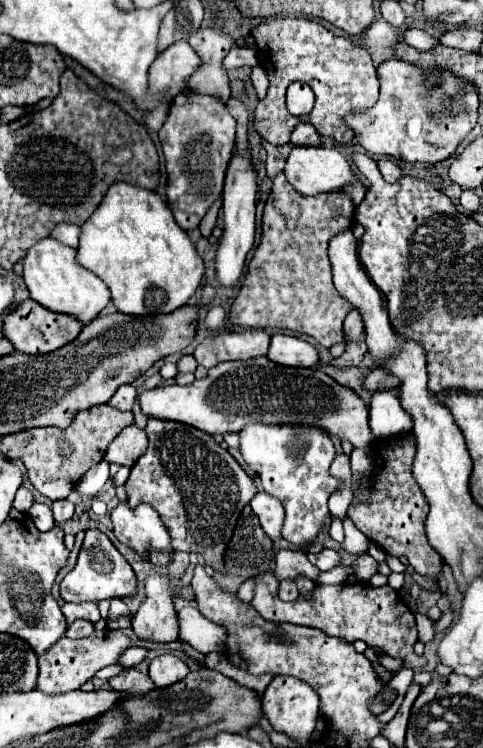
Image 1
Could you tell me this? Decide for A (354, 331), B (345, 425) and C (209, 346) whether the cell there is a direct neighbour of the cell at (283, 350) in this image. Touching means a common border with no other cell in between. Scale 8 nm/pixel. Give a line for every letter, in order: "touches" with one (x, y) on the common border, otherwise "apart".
A: apart
B: touches (286, 365)
C: touches (269, 345)

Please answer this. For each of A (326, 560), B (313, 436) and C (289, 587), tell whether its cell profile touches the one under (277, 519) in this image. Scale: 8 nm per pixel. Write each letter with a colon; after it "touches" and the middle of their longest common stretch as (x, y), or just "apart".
A: apart
B: touches (281, 505)
C: apart

